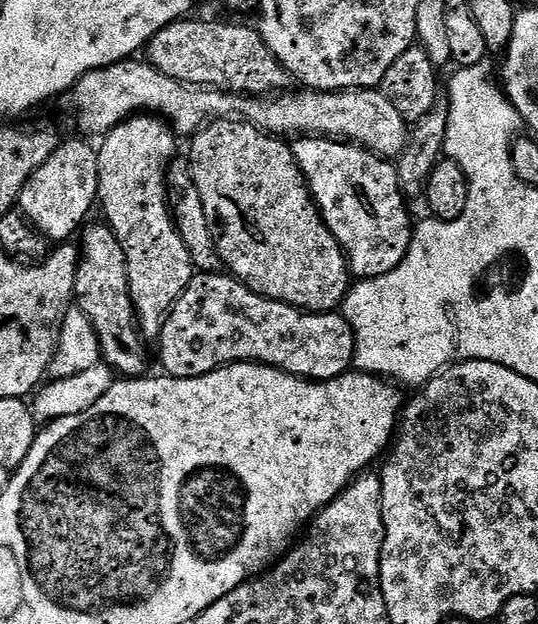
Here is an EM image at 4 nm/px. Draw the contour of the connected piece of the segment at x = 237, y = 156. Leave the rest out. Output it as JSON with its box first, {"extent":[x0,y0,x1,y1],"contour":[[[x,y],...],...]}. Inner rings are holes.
{"extent":[187,118,351,312],"contour":[[[217,118],[212,121],[208,126],[202,127],[200,131],[196,133],[192,137],[191,143],[193,145],[189,148],[189,153],[187,153],[187,159],[190,164],[190,175],[193,176],[194,186],[197,188],[199,195],[201,195],[201,201],[203,202],[203,210],[206,211],[206,218],[207,222],[210,223],[212,228],[213,236],[216,240],[217,244],[217,252],[221,255],[222,262],[224,267],[228,269],[230,273],[236,279],[240,280],[241,283],[248,286],[248,288],[253,291],[255,294],[259,294],[260,296],[266,296],[268,300],[281,300],[284,304],[290,304],[292,308],[300,308],[307,312],[332,312],[334,310],[340,309],[342,305],[344,305],[346,296],[349,295],[349,290],[351,287],[351,273],[349,271],[349,262],[345,254],[344,248],[341,247],[341,244],[338,240],[333,237],[333,231],[327,227],[325,224],[324,215],[319,211],[318,205],[315,203],[314,197],[311,195],[306,183],[305,183],[305,175],[302,174],[301,169],[297,167],[297,160],[293,156],[293,149],[287,143],[284,144],[284,139],[278,138],[276,135],[273,134],[266,134],[262,129],[258,128],[256,124],[251,124],[246,122],[244,119],[241,118]]]}

